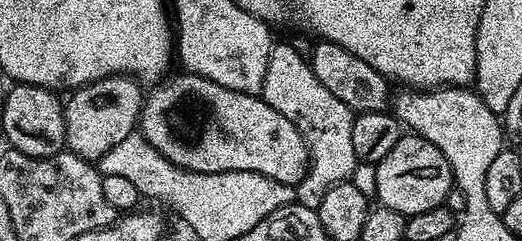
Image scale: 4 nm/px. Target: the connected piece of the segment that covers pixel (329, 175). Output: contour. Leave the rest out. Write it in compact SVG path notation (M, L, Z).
M276 43L272 47L261 99L273 106L277 114L285 114L307 142L307 173L299 184L294 185L295 200L306 208L319 209L325 193L333 190L333 186L350 181L355 169L353 122L356 113L319 81L317 74L313 74L308 57L304 53L302 56L291 44Z

